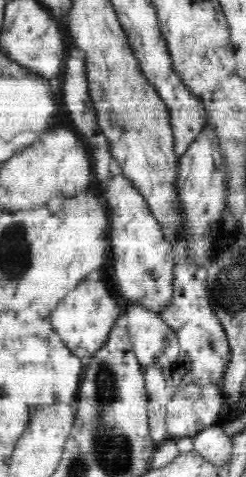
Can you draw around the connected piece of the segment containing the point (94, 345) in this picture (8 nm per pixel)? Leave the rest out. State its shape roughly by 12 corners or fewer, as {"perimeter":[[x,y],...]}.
{"perimeter":[[97,275],[49,317],[75,356],[91,357],[123,320],[123,301]]}

